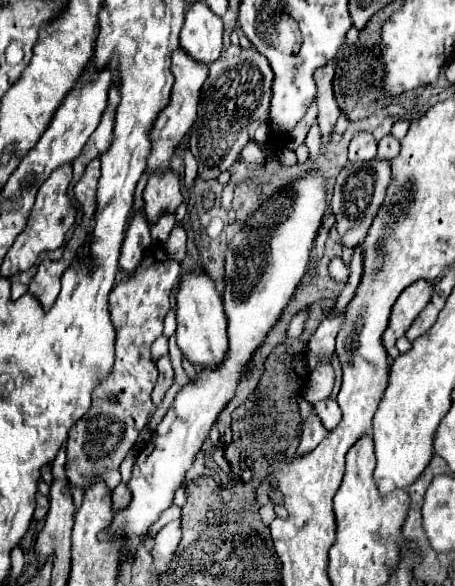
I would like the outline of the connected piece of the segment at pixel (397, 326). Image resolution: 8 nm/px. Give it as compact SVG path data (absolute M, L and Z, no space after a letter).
M418 280L416 284L408 286L400 296L396 306L392 306L392 314L388 320L388 326L384 330L384 346L392 348L400 336L406 334L410 324L416 320L416 316L424 310L432 296L432 284L426 280Z

